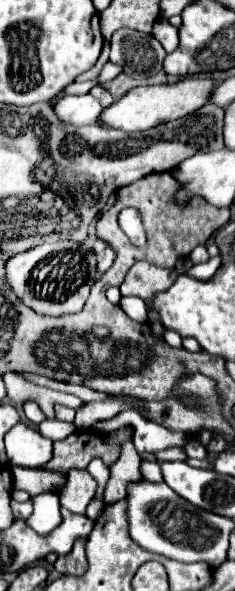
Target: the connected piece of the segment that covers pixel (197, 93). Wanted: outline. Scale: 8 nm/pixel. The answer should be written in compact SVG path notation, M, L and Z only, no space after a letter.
M183 78L175 84L139 86L127 92L121 100L113 102L109 108L105 108L101 114L101 120L111 128L119 128L125 132L143 132L195 112L205 102L209 102L209 96L213 94L215 86L217 86L215 80L199 80L199 78Z

